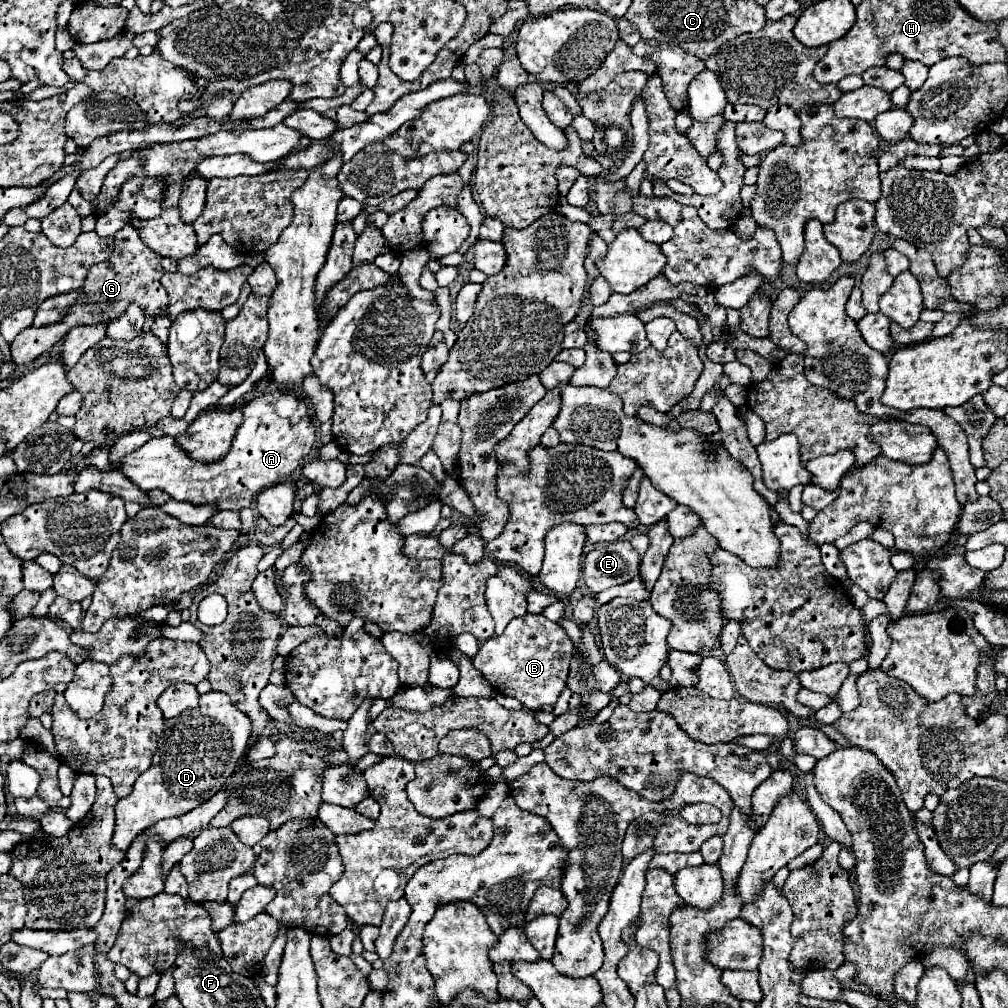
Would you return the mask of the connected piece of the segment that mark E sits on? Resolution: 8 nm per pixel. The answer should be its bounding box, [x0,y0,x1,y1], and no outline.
[583,540,641,594]

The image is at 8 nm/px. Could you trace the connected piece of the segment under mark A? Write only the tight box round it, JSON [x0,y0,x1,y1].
[121,390,315,512]

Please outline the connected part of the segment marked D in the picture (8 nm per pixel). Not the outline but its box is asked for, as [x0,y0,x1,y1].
[111,692,251,852]

